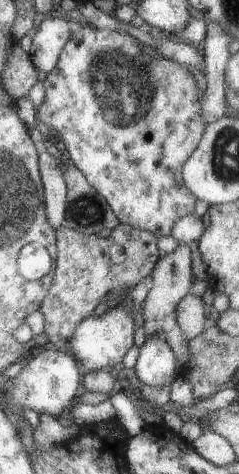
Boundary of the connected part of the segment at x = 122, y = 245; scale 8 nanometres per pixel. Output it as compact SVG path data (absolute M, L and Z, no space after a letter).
M118 223L108 237L97 234L85 235L67 228L64 224L54 231L56 259L53 261L53 275L50 288L38 309L43 314L43 332L55 349L67 352L68 339L75 325L86 315L105 307L99 302L105 295L113 297L113 304L119 295L131 289L140 279L152 272L160 258L156 237L147 230L138 230L130 225Z

